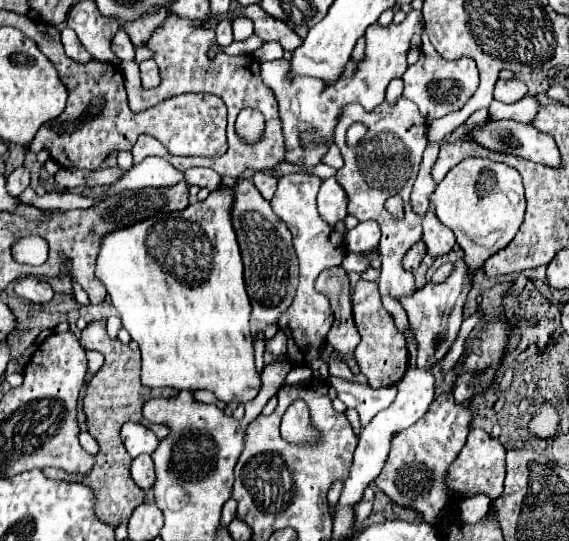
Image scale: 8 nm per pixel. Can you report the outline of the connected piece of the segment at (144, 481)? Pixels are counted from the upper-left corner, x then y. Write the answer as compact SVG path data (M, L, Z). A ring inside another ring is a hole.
M138 456L138 458L134 458L130 472L132 472L134 482L142 490L152 486L152 482L154 482L154 462L152 462L150 456Z

